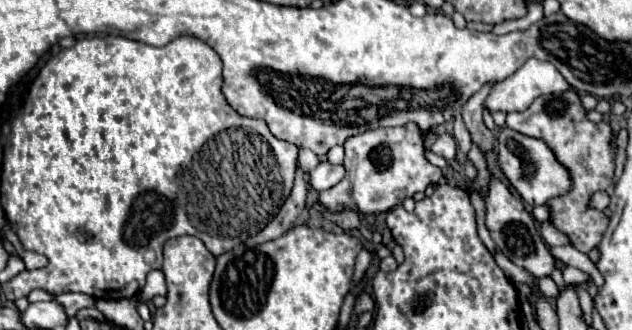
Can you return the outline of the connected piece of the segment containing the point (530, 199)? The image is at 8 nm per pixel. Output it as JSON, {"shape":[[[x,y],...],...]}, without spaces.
{"shape":[[[504,128],[498,134],[498,164],[508,182],[530,206],[544,204],[546,200],[570,190],[570,176],[566,174],[566,168],[554,158],[554,154],[550,154],[550,148],[542,140],[518,134],[516,130]]]}

